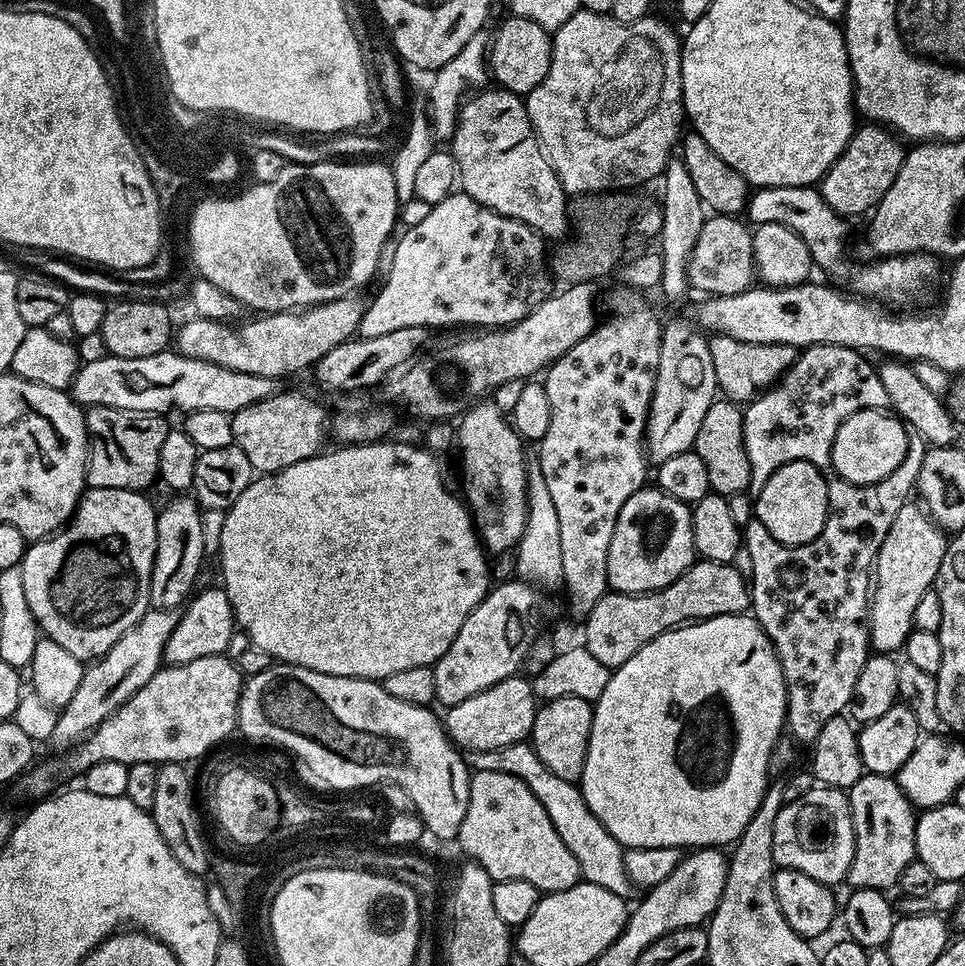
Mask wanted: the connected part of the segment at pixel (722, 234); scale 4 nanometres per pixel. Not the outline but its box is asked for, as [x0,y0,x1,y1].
[688,214,757,296]

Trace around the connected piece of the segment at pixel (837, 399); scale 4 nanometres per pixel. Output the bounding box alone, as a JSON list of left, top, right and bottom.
[744,344,889,496]

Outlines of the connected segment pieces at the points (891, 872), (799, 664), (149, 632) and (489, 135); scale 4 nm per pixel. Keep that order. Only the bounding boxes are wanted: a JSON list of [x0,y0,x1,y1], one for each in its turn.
[[847,772,917,890],[742,422,926,745],[50,608,180,750],[450,86,569,238]]

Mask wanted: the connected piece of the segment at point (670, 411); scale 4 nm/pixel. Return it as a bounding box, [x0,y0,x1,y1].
[644,319,718,466]

